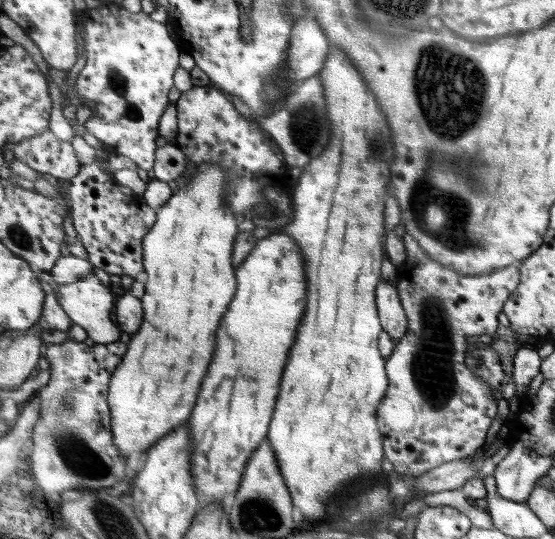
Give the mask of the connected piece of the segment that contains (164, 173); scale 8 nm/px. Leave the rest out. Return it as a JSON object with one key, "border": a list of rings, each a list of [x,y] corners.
{"border":[[[175,142],[167,143],[156,151],[156,161],[152,169],[151,177],[164,181],[180,178],[186,170],[187,159],[185,153],[180,151]]]}

